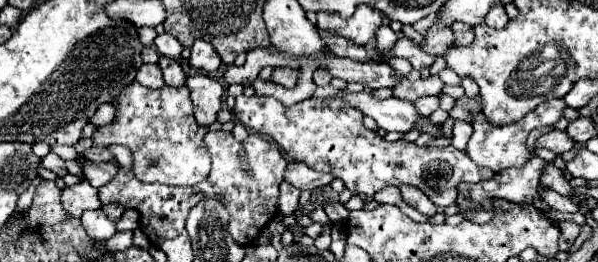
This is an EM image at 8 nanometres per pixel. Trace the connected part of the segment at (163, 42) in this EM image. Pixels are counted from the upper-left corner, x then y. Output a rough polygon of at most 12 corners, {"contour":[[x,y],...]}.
{"contour":[[169,33],[157,35],[161,55],[181,59],[183,47]]}

